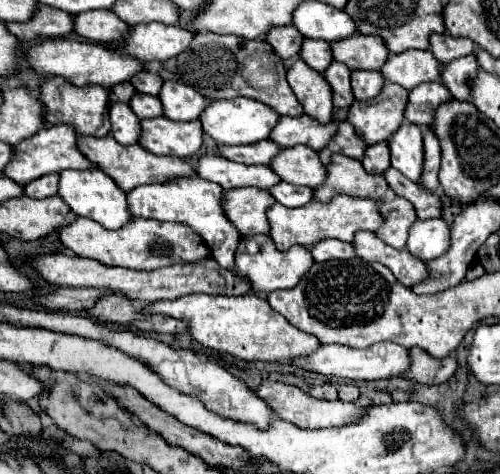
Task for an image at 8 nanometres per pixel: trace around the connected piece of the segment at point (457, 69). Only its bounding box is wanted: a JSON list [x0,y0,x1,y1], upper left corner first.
[441,56,479,100]

